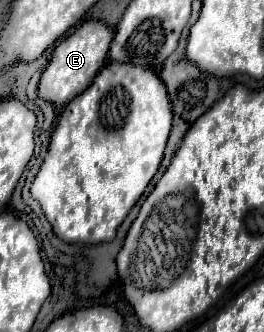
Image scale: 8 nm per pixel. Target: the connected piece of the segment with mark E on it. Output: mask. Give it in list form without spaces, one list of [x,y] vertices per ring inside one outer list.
[[[87,20],[79,28],[75,28],[73,34],[63,38],[59,42],[59,46],[55,48],[49,66],[41,74],[39,98],[47,100],[51,104],[57,104],[57,106],[65,106],[75,96],[79,96],[93,82],[97,72],[105,66],[105,60],[107,60],[113,36],[115,36],[115,30],[111,26],[107,26],[105,22],[101,22],[101,20]]]

